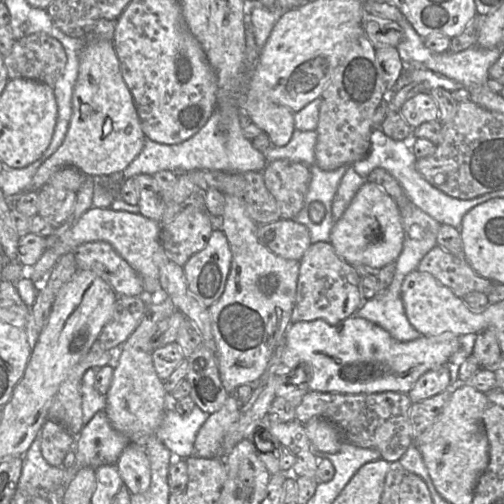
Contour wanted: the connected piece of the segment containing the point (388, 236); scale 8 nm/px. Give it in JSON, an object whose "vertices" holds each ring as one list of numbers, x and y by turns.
{"vertices":[[366,180,330,233,330,243,336,253,351,265,363,264,372,268,395,262,404,241,400,210,394,199,375,182]]}

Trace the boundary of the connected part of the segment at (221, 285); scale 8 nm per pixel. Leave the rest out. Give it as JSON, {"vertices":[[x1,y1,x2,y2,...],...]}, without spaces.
{"vertices":[[215,228,207,245,183,266,190,291,204,306,210,307,223,294,231,261,228,239,222,228]]}

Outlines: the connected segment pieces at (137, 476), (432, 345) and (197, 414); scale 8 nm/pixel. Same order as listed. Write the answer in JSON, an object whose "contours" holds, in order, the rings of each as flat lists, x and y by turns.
{"contours":[[[131,441,120,454,116,465,123,484,131,494,141,494,148,490,151,469,142,444]],[[350,316,336,325,322,319,299,321,292,322,286,332,281,363,286,370,293,370,301,365,308,366,310,391,340,394,394,391,408,394,420,376,429,370,447,365,450,357,468,343,470,338,446,332,433,337,421,335,413,341,400,342,382,327,358,316]],[[169,405,154,435,175,458,186,459,195,454,197,432,209,416,209,413,202,411,197,405,187,416,179,415,172,405]]]}

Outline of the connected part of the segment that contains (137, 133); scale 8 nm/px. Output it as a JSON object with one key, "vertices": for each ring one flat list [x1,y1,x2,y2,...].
{"vertices":[[92,39,80,53,78,77,72,95,72,116,63,143,38,168,31,182,20,193,15,197,7,198,12,205,12,202,21,194,38,192,56,171,64,167,74,167,87,177,106,177,110,174,120,174,139,155,144,146,145,138,132,94,122,77,113,41]]}

